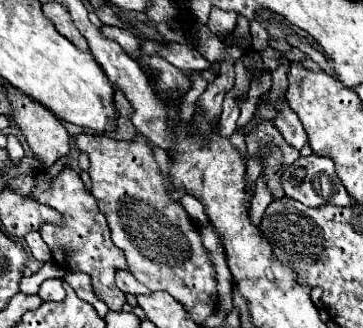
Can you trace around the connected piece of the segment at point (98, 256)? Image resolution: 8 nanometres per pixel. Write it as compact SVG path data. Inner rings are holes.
M73 168L61 170L61 174L51 180L45 174L39 174L37 186L31 190L31 196L35 200L41 200L43 204L53 206L55 210L59 210L65 216L63 226L43 224L39 230L45 244L53 252L53 262L57 262L65 270L89 274L91 284L93 284L93 294L101 302L105 302L111 310L121 310L125 304L125 294L117 288L115 274L119 270L127 270L127 260L125 260L125 254L111 242L111 232L107 226L107 220L99 212L95 196L85 188L79 174Z

